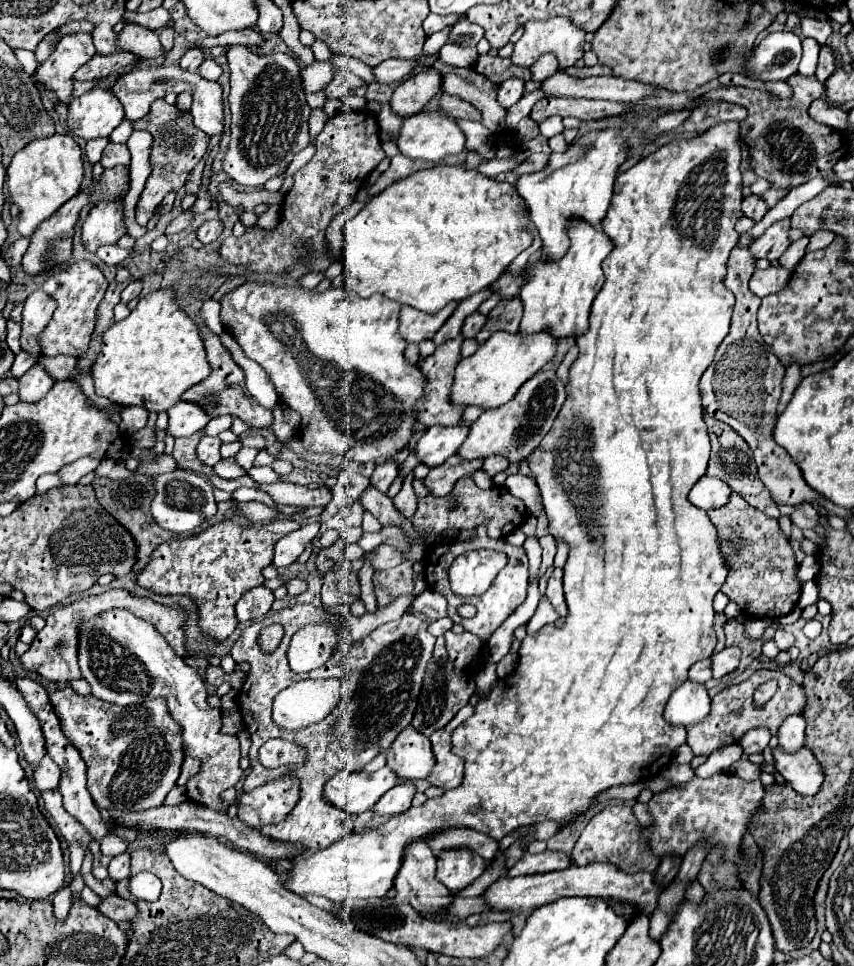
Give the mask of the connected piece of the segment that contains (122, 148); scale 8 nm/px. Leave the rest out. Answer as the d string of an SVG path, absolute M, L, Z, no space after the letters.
M109 142L107 148L103 150L103 158L101 164L105 168L113 168L113 166L125 166L129 170L129 162L131 162L131 152L125 144L115 144Z

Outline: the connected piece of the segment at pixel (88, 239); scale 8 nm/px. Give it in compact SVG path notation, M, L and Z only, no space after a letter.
M123 200L101 202L91 208L87 220L83 222L81 240L89 252L95 252L103 244L117 244L121 236L127 234Z

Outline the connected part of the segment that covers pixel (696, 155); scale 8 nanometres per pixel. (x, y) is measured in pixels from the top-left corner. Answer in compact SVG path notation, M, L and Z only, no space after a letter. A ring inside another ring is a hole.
M737 122L717 124L697 138L691 138L691 140L683 138L683 140L673 140L673 142L665 144L663 148L649 154L647 158L637 162L633 168L629 168L625 174L617 176L617 180L615 180L613 200L611 200L607 216L601 222L603 232L615 244L613 252L603 262L605 284L599 290L597 298L593 300L587 334L577 338L579 358L575 360L575 364L571 368L571 382L567 386L567 400L565 400L551 432L543 438L539 448L527 458L533 478L535 478L537 486L541 490L541 496L543 496L545 514L549 518L549 534L559 536L569 544L569 558L563 568L565 570L563 588L565 588L565 598L567 598L567 606L569 606L569 614L565 618L565 624L561 628L557 628L555 624L547 624L537 634L525 636L521 642L521 648L519 648L519 664L517 664L513 676L497 680L495 686L489 690L489 694L485 694L477 702L473 716L469 720L465 720L463 724L459 724L455 728L455 732L451 734L453 752L465 760L465 776L457 788L447 790L439 798L427 800L419 808L409 808L407 812L397 814L375 828L365 828L361 832L347 834L325 850L297 858L295 866L287 872L289 882L285 884L285 888L289 888L291 892L319 894L319 896L325 896L333 902L385 896L393 888L393 880L401 868L403 854L409 844L413 844L417 840L427 840L429 836L449 830L449 828L473 828L481 834L491 836L493 840L501 840L503 836L515 832L521 826L533 826L543 820L555 820L559 826L567 826L577 816L585 814L591 808L591 802L601 792L609 790L611 786L633 784L639 780L649 780L649 778L659 776L671 764L673 752L687 740L685 728L677 728L675 724L667 724L667 720L663 720L663 710L665 710L665 704L667 704L673 688L677 688L687 678L689 668L695 662L709 658L713 654L713 648L717 644L715 630L713 630L713 616L715 616L713 596L721 590L721 586L729 574L725 558L721 556L721 546L717 542L717 530L713 528L707 512L703 512L701 508L695 508L687 500L687 494L695 486L695 482L705 474L707 462L709 462L709 450L711 450L707 426L703 422L701 396L699 396L697 384L699 384L699 378L705 372L705 368L709 368L709 364L713 362L719 344L729 334L729 322L731 322L731 312L733 312L733 304L735 304L735 296L725 288L723 280L725 280L727 256L739 240L733 226L743 216L743 212L741 212L741 172L739 172L741 148L739 148L739 140L741 140L741 136L739 136ZM675 224L685 224L685 236L681 236L681 230Z

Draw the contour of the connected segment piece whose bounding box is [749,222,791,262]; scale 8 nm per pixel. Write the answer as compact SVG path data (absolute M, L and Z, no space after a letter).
M779 222L773 224L759 240L755 240L749 250L755 258L767 258L767 260L777 260L787 248L789 248L789 236L787 236L787 226L781 226Z

